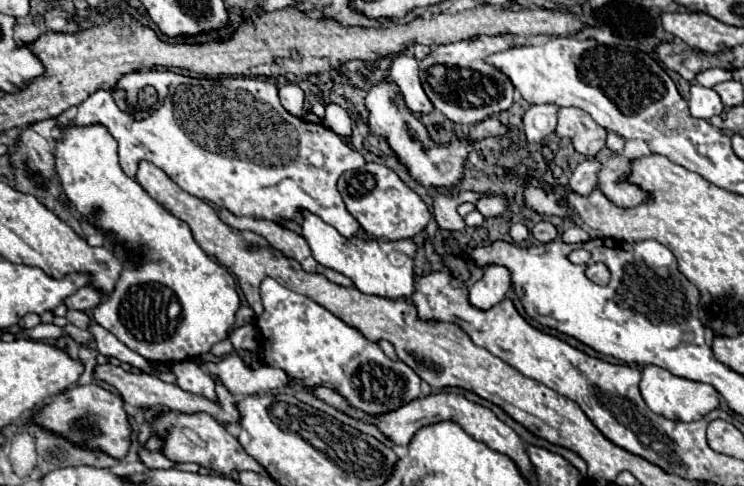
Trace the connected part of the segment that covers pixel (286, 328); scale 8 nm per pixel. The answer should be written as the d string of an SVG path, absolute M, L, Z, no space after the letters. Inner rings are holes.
M274 278L262 280L260 300L264 312L254 324L262 332L260 348L264 350L264 362L280 366L304 388L316 384L328 386L344 394L364 414L382 414L384 410L392 410L392 406L402 406L420 396L422 380L410 366L400 360L392 362L376 342L366 340L358 330L344 324L314 300L284 288Z

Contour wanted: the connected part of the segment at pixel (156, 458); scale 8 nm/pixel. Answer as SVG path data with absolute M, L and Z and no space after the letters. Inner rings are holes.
M140 448L138 456L140 456L140 462L142 462L146 468L172 468L172 466L174 466L174 462L170 462L168 458L164 458L164 454L150 452L148 448Z

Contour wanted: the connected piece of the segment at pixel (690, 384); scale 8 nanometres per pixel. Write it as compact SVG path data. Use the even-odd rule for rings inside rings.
M644 366L642 370L642 380L640 380L640 392L648 408L668 420L682 420L682 422L692 422L700 420L704 414L714 410L718 406L718 392L704 382L694 382L686 378L678 378L670 374L668 370L660 366Z

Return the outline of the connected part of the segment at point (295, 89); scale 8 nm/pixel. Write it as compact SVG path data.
M284 84L278 88L278 96L282 106L292 114L292 116L302 116L304 114L304 92L296 84Z

